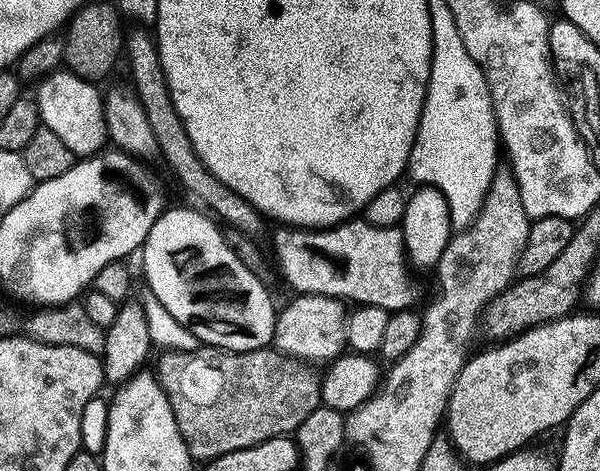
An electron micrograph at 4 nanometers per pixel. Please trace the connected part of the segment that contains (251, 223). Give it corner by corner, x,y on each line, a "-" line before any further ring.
133,28
130,34
128,31
123,38
123,58
124,61
129,61
129,74
133,77
131,89
143,104
143,112
147,112
147,124
151,124
151,132
155,132
160,157
162,159
165,157
166,164
173,169
173,174
181,181
182,188
191,197
202,198
206,206
204,209
216,215
226,227
233,227
252,235
253,230
259,229
261,222
263,223
263,215
247,200
243,200
243,196
227,188
227,184
223,184
223,180
213,175
195,152
187,128
169,95
169,85
161,67
161,57
154,35
145,28

